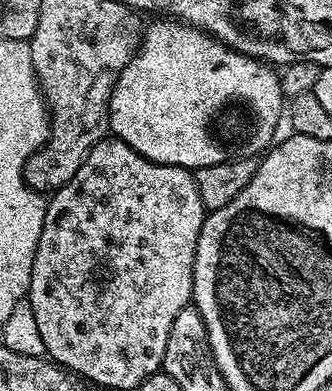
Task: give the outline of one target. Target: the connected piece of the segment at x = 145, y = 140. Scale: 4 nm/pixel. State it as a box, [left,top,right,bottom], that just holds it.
[109,19,284,171]

